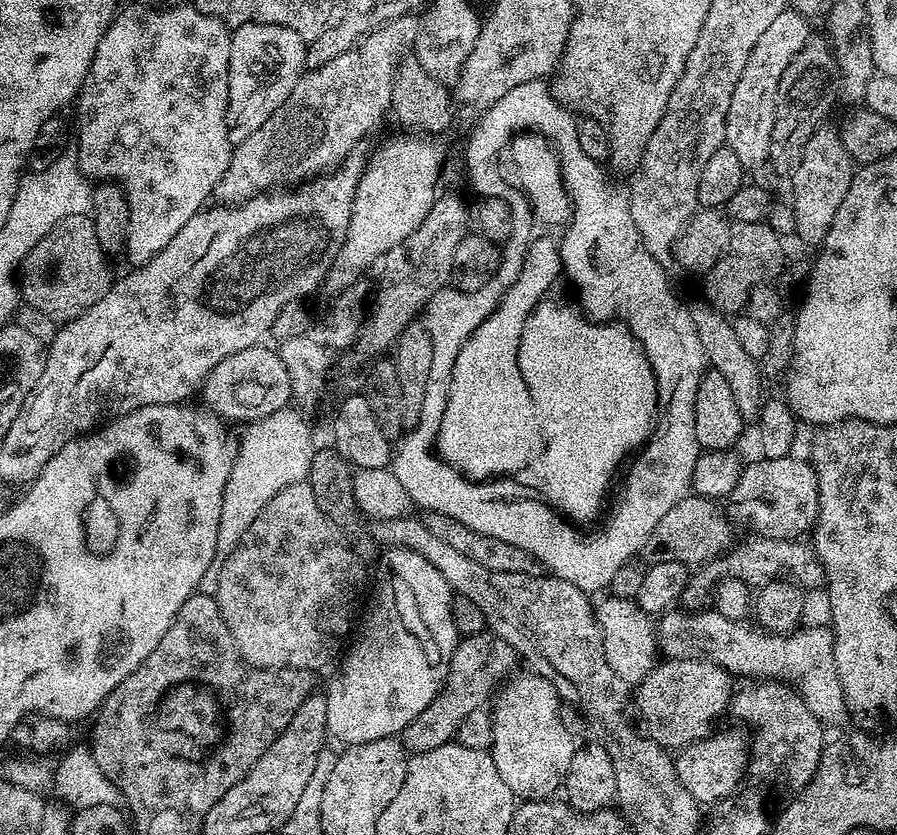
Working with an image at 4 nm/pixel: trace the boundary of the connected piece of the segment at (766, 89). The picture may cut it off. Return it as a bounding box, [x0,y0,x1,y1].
[724,10,810,170]

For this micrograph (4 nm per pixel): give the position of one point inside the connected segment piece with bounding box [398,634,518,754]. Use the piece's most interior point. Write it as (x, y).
(468, 686)

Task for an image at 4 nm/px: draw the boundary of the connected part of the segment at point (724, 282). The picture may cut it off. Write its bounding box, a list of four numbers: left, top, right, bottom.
[703,222,785,314]

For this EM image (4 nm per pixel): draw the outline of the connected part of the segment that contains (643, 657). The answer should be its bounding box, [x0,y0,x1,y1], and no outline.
[595,598,658,686]

